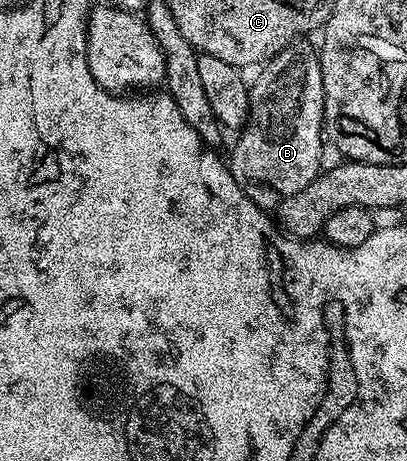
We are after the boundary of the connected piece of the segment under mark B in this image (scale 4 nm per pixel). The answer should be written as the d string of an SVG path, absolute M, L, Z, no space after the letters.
M294 43L281 49L272 61L260 66L257 78L252 79L249 88L249 117L244 128L236 134L237 142L227 155L231 175L241 186L266 185L278 193L278 198L295 196L307 183L311 183L322 172L321 141L323 145L323 122L325 120L325 92L321 62L316 48Z

